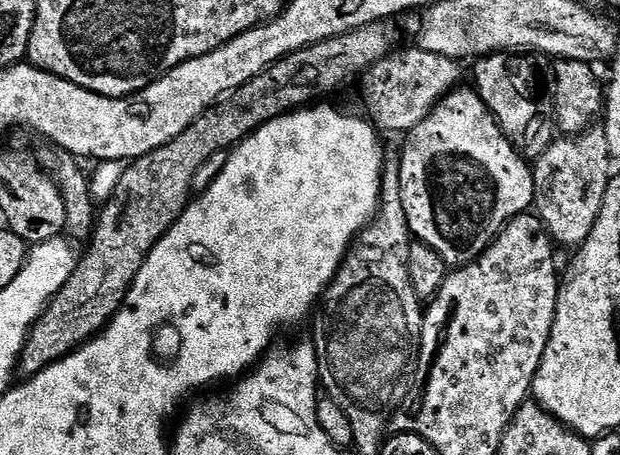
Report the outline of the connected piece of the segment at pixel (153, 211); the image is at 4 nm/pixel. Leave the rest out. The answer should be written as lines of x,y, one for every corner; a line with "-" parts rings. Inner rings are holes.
394,20
374,21
365,27
357,27
357,31
349,31
340,37
325,39
321,43
313,43
301,51
293,51
282,57
277,63
270,65
261,75
257,75
249,83
237,87
229,96
223,98
212,109
206,109
192,125
177,139
173,139
165,147
153,151
144,157
136,157
124,168
121,183
113,191
113,195
98,210
97,220
89,238
91,246
87,254
78,258
73,275
69,275
69,283
57,291
57,295
47,304
47,309
36,319
31,327
31,334
19,356
18,372
24,378
36,377
62,357
86,345
93,337
99,336
107,327
108,321
119,312
123,299
135,282
137,271
141,271
143,260
151,254
151,248
171,230
175,222
189,204
192,196
194,176
200,171
211,155
217,152
228,152
244,141
255,129
260,129
266,121
281,117
285,113
310,106
320,99
327,99
330,93
346,87
350,81
358,82
360,78
375,64
400,48
399,29

